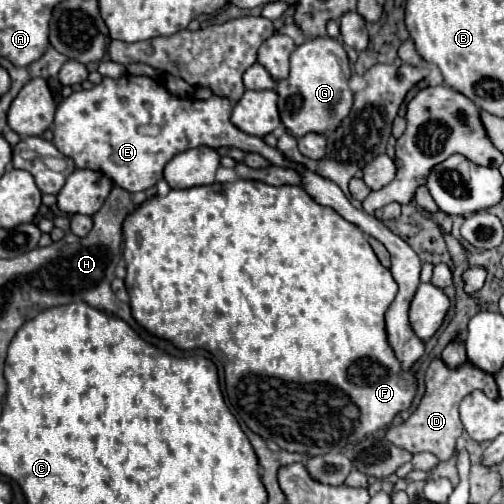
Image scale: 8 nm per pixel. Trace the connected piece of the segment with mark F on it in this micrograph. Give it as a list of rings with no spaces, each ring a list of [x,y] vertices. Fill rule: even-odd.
[[[236,180],[226,184],[208,184],[186,190],[170,190],[166,196],[152,196],[136,206],[122,224],[124,248],[122,256],[126,262],[126,290],[130,296],[134,320],[152,336],[164,338],[180,350],[206,350],[216,356],[224,366],[226,394],[230,404],[236,408],[240,418],[252,432],[262,438],[272,438],[282,450],[300,454],[328,454],[334,448],[344,448],[350,442],[358,442],[366,434],[372,434],[392,422],[392,418],[406,410],[416,394],[416,380],[410,372],[404,372],[388,346],[384,330],[384,312],[398,294],[398,284],[390,270],[384,268],[372,252],[364,232],[346,222],[332,208],[316,204],[302,186],[270,186],[260,180]],[[310,384],[334,386],[314,388]]]

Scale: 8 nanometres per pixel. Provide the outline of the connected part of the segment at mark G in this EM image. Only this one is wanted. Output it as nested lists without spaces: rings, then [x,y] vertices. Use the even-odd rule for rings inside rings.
[[[314,38],[304,42],[290,56],[290,76],[286,80],[280,80],[276,86],[282,124],[296,138],[302,138],[310,132],[322,136],[336,132],[336,128],[350,114],[354,104],[354,94],[348,86],[348,80],[350,62],[338,40]]]

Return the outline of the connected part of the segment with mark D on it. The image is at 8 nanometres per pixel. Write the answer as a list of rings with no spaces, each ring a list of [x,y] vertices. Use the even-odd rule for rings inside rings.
[[[440,358],[430,362],[424,380],[426,380],[426,392],[424,392],[418,408],[402,424],[388,426],[386,428],[386,440],[392,442],[398,448],[410,452],[410,454],[432,452],[432,454],[438,456],[440,462],[448,462],[450,458],[454,458],[456,440],[462,434],[462,422],[460,422],[460,412],[458,412],[460,402],[474,388],[482,390],[484,394],[490,394],[492,398],[498,398],[498,388],[496,388],[496,382],[494,382],[492,374],[478,370],[470,362],[464,362],[462,366],[450,370],[450,368],[446,368],[446,364]]]

